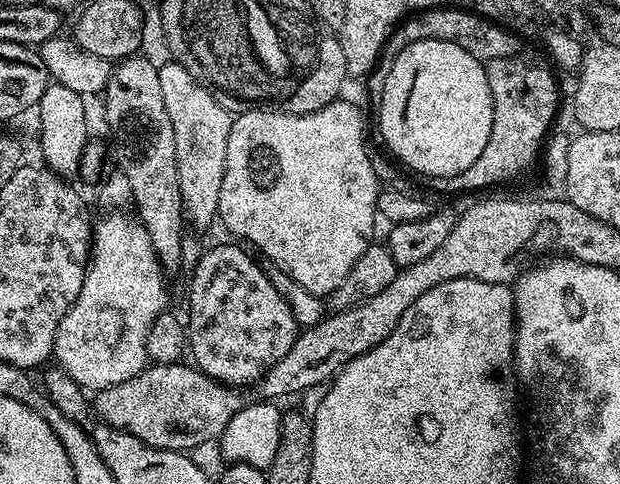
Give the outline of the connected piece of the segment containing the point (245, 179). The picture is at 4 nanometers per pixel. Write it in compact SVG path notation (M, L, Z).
M345 98L333 100L315 112L303 116L293 116L287 112L269 110L243 110L233 117L228 134L228 158L224 166L224 186L220 186L220 206L218 220L234 236L243 236L247 245L255 244L265 259L274 263L276 268L284 270L288 278L296 278L304 290L312 290L312 294L323 298L329 297L348 278L352 266L364 254L364 250L375 239L374 216L378 212L378 176L374 173L374 164L366 153L366 136L362 133L362 116Z

